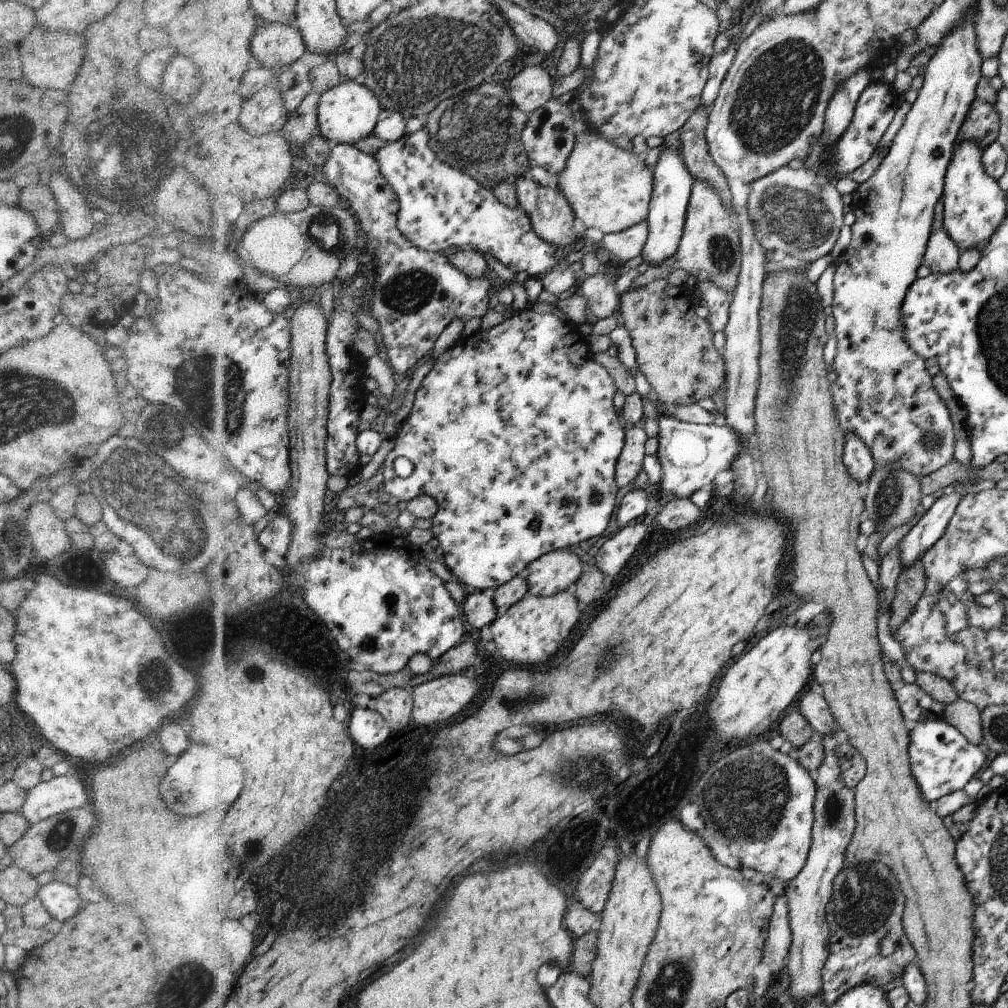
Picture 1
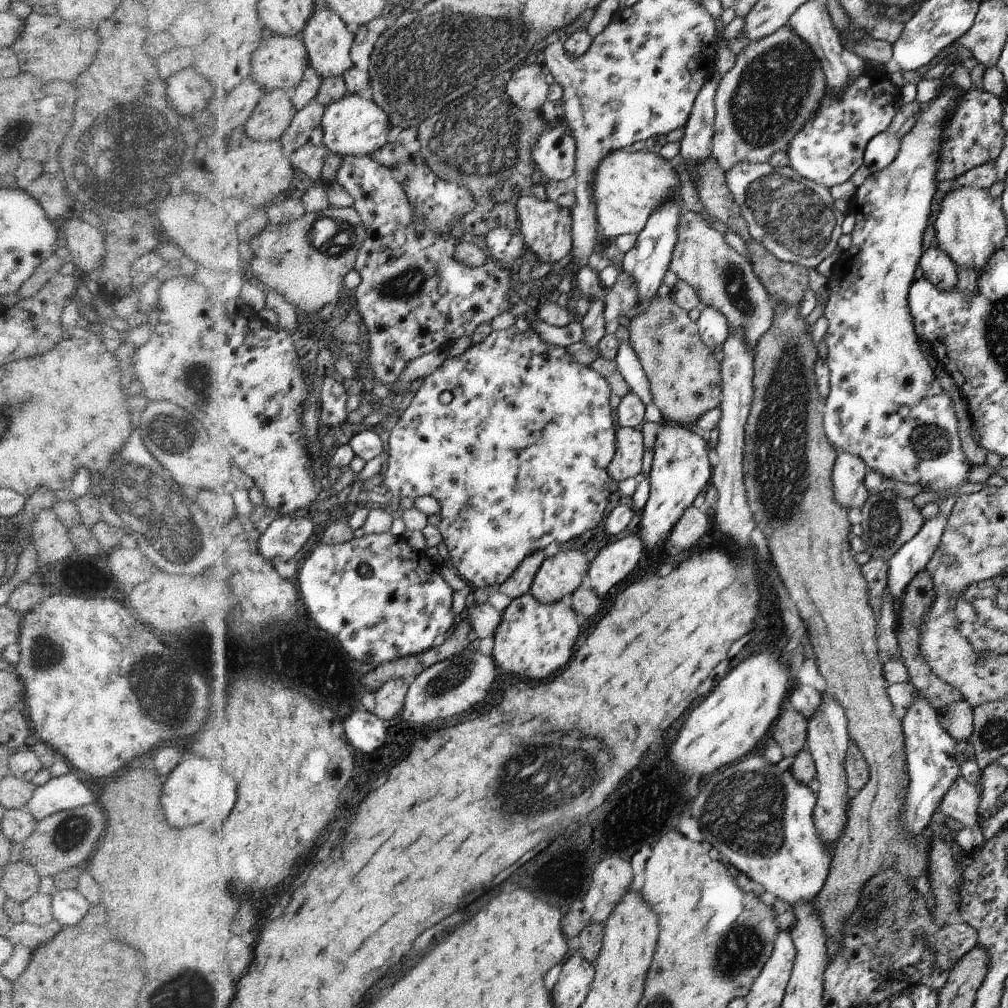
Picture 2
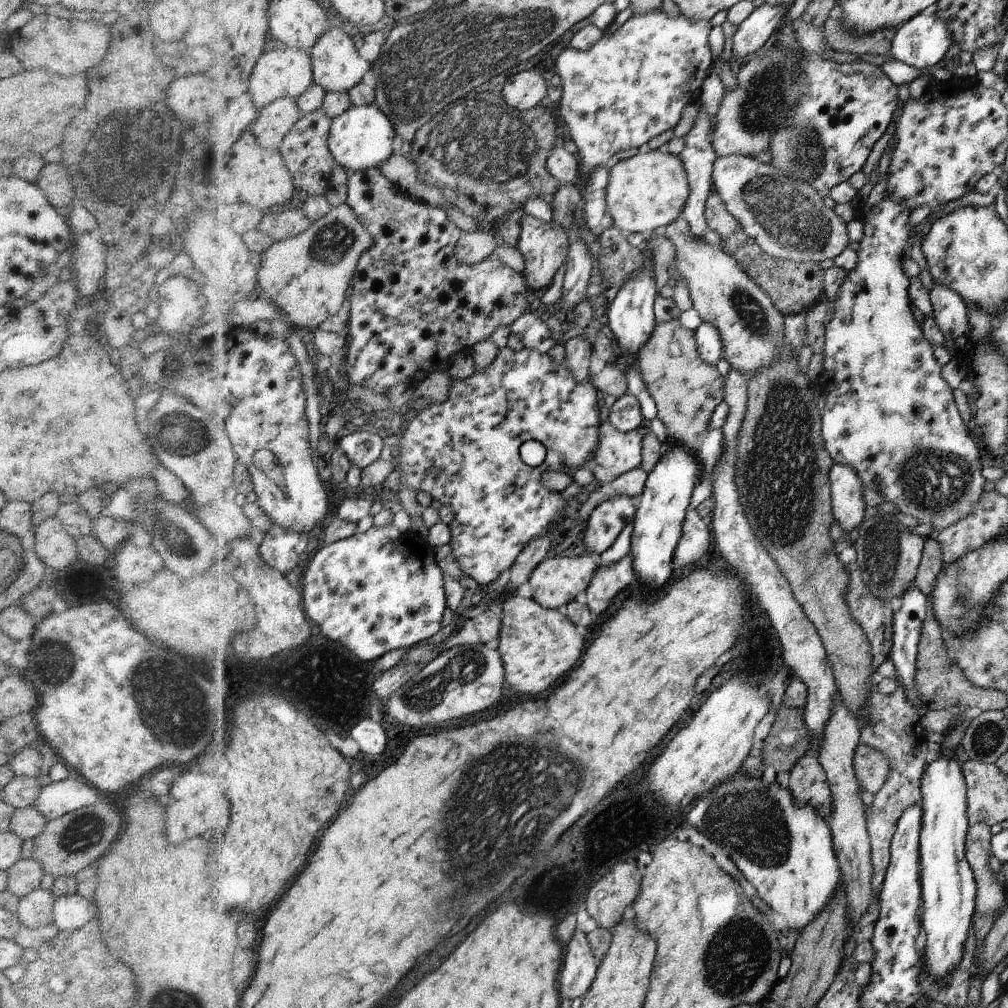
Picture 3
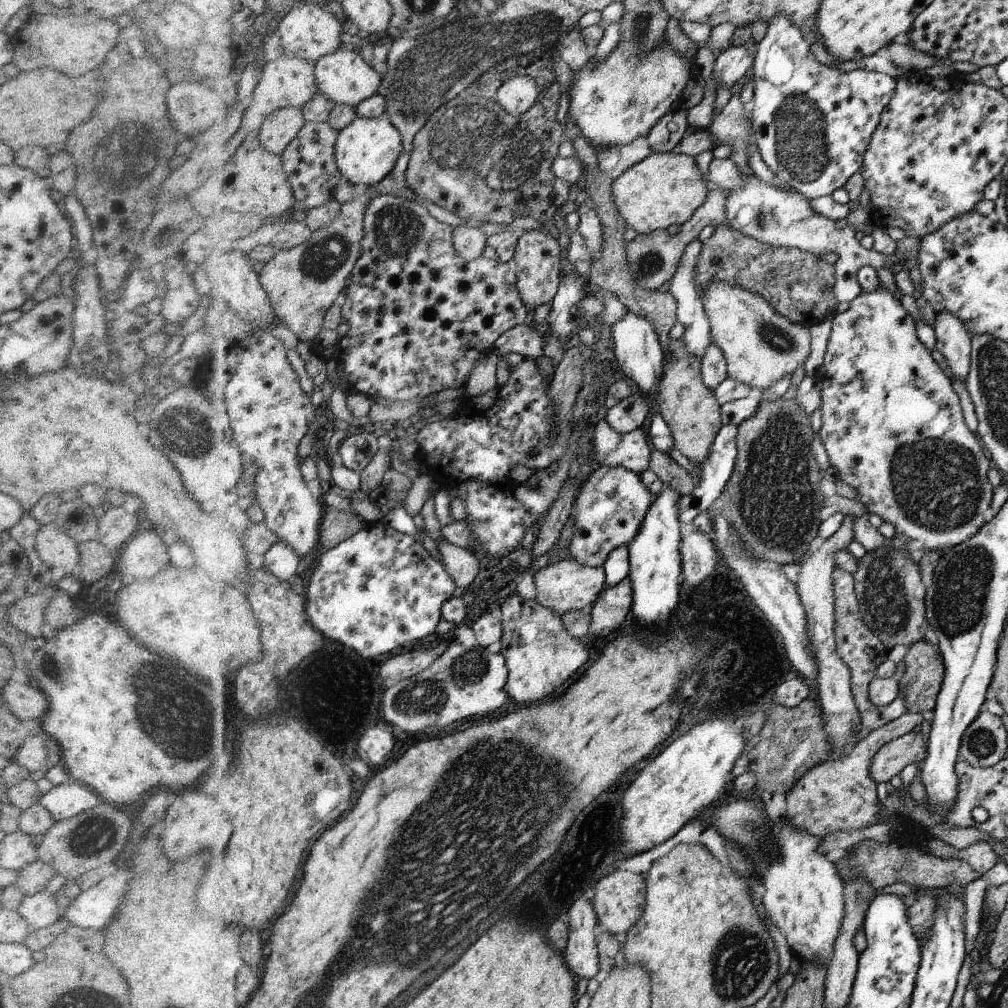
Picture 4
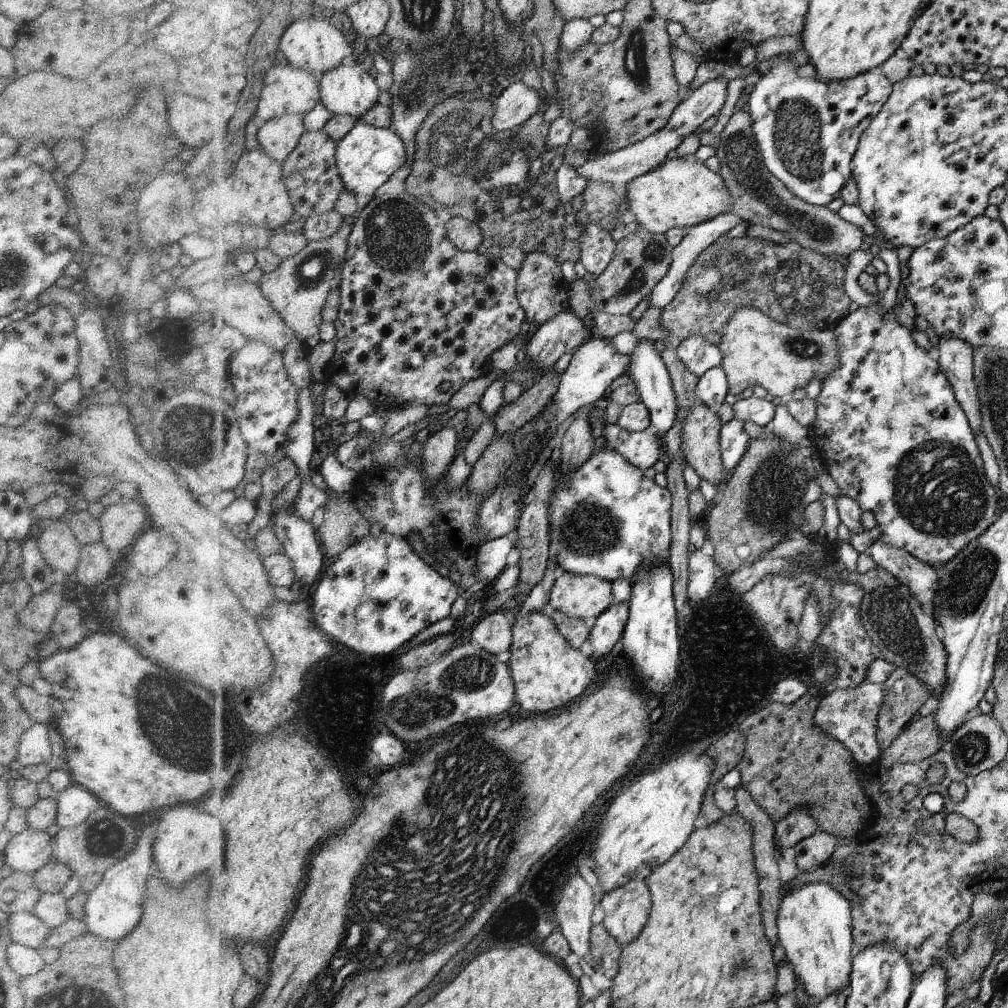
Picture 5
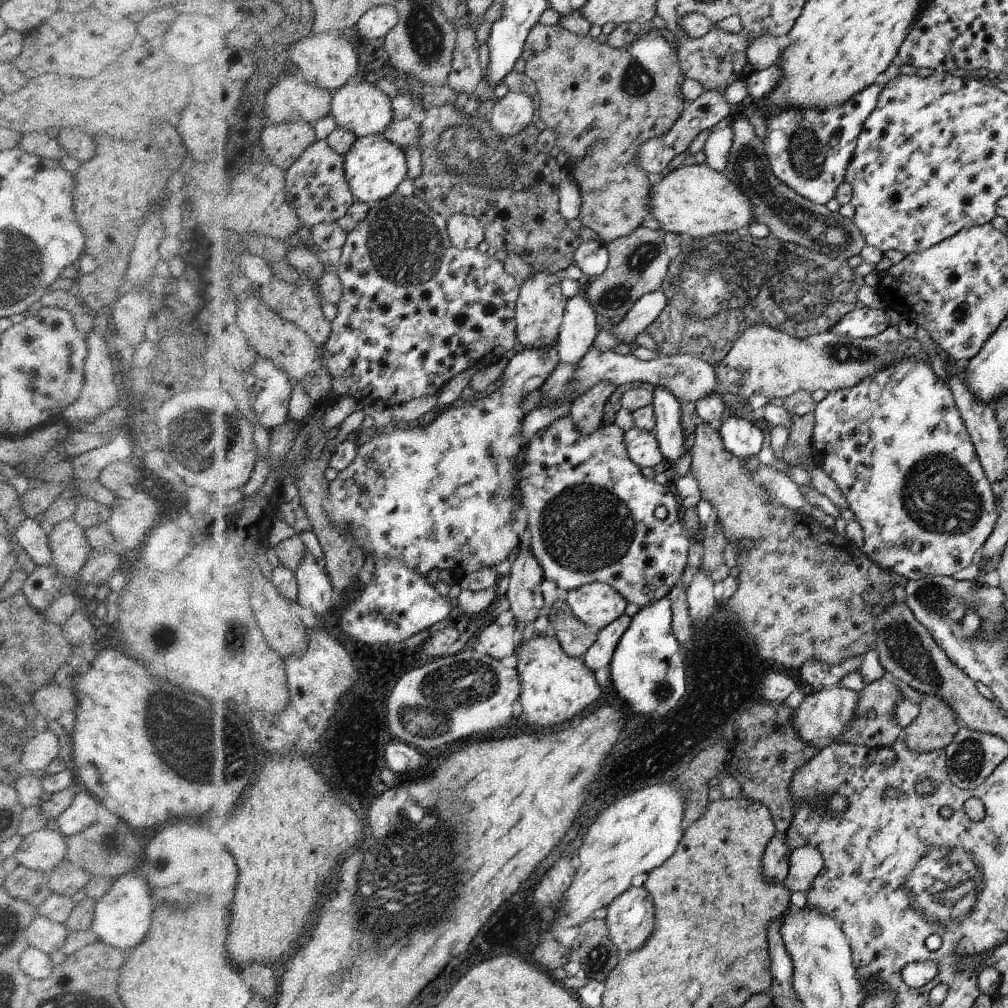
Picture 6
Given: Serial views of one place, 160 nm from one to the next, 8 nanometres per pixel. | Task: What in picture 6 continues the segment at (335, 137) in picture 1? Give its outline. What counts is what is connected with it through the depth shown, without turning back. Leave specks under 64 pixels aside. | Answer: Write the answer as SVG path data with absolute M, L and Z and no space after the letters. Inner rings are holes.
M385 134L359 138L346 158L345 167L352 192L357 196L358 201L366 205L368 202L385 201L392 197L400 188L400 184L409 177L407 150L386 138Z

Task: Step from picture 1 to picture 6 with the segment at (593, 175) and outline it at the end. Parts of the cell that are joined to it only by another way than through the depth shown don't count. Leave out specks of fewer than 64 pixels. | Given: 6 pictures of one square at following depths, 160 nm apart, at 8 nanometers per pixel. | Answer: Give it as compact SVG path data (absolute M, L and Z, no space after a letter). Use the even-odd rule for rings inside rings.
M706 162L688 166L681 164L664 178L653 178L649 209L664 233L678 233L690 239L744 231L754 222L750 198L729 176L711 169Z

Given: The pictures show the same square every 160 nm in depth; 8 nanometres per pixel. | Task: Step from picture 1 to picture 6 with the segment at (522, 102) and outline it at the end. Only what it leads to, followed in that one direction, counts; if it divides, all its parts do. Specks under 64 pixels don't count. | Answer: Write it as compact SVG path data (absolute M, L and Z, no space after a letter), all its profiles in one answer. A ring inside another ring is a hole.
M510 91L488 113L492 130L502 138L522 132L528 125L537 122L536 103L537 100L526 94Z

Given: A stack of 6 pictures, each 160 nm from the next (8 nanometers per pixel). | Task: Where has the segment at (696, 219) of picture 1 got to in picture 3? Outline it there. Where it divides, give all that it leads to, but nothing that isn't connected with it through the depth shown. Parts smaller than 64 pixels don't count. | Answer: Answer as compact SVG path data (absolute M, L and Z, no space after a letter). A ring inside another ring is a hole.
M680 216L663 229L675 246L677 269L680 279L687 283L693 302L692 308L700 315L704 323L715 326L723 344L723 357L731 368L748 378L756 377L761 371L770 369L780 358L784 342L784 315L773 305L772 299L762 290L750 275L736 263L736 260L722 250L721 246L710 245L696 237L690 230L689 221Z

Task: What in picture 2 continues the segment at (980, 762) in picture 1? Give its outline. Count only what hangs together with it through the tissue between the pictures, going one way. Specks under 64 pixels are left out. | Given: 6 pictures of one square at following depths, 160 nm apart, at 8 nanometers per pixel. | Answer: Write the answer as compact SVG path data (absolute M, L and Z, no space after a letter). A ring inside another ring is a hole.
M916 693L915 699L905 708L901 721L906 733L906 756L909 758L906 761L909 786L903 800L905 807L901 822L910 833L918 835L938 815L944 795L961 772L954 758L956 741L943 727L935 708L920 693Z

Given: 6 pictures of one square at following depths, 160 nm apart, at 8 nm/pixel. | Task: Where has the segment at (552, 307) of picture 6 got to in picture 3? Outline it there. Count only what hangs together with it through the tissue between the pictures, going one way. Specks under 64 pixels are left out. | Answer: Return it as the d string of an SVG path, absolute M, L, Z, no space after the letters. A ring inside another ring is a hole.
M519 214L521 234L518 238L516 248L523 256L524 270L527 285L530 286L532 292L541 288L549 288L552 284L556 271L569 256L569 235L554 220L546 223L543 220Z

